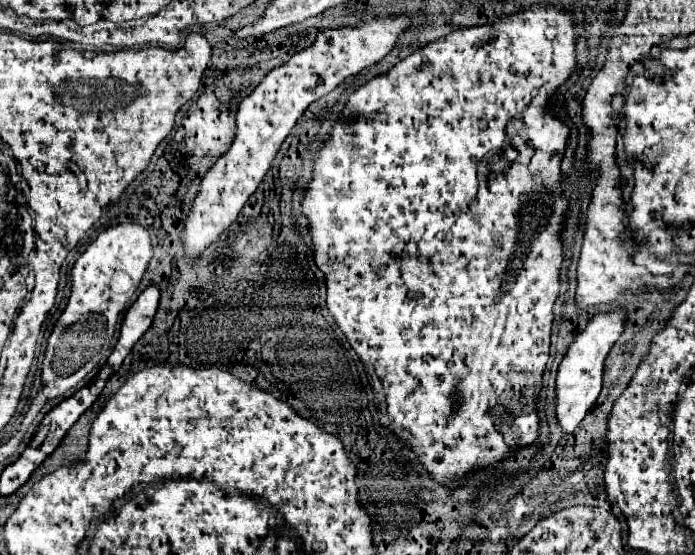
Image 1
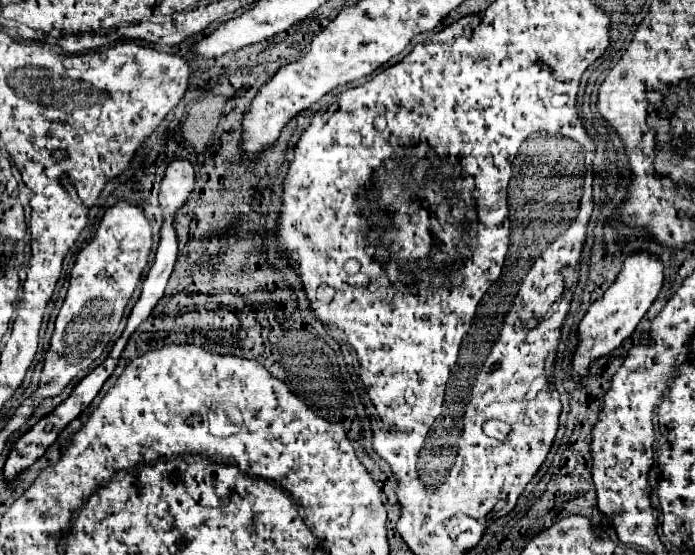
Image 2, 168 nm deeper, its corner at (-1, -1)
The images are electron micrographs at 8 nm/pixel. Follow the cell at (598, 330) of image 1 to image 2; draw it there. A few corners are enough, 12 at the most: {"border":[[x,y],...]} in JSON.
{"border":[[638,250],[580,322],[574,380],[634,332],[664,284]]}

